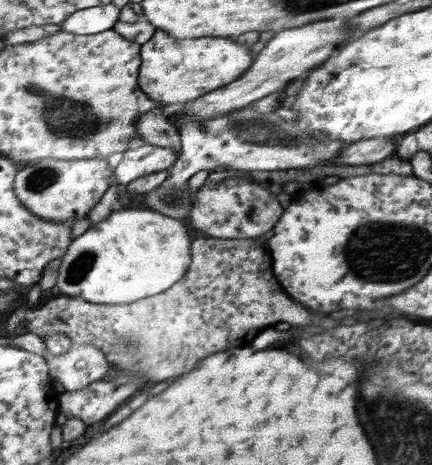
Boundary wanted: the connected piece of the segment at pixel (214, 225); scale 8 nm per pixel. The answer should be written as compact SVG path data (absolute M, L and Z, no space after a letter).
M230 177L218 183L206 183L194 192L190 223L194 230L200 230L210 237L254 239L268 236L283 212L276 195L270 193L267 186L244 177Z

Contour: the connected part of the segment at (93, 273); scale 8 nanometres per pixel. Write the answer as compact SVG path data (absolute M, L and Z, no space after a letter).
M132 208L112 212L107 219L91 226L69 244L61 259L56 286L62 295L80 297L92 304L128 304L160 294L176 284L186 274L192 253L183 221L164 216L154 209Z

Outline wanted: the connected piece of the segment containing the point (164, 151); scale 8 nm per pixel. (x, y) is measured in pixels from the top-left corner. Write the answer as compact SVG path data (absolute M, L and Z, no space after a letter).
M148 143L138 148L130 148L122 155L123 158L117 166L120 185L130 184L133 180L161 170L169 170L178 159L173 148L162 148Z

